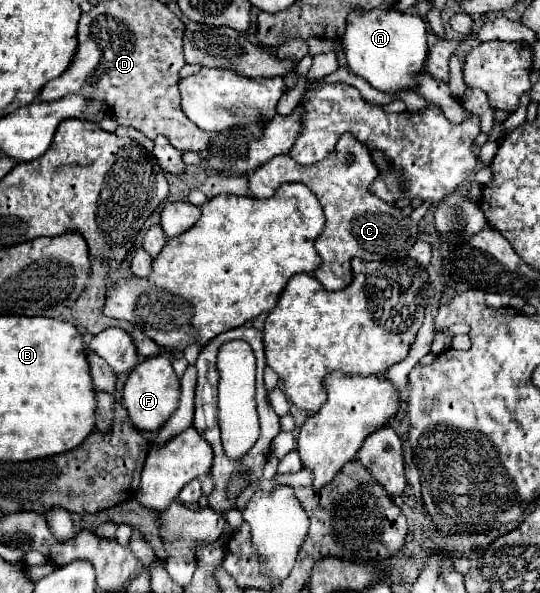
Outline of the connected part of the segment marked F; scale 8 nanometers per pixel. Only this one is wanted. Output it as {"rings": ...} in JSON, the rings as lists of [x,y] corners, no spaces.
{"rings":[[[154,355],[138,363],[128,375],[122,389],[122,401],[128,411],[128,419],[138,431],[160,429],[172,415],[172,411],[178,407],[178,395],[180,395],[180,379],[172,369],[170,359],[164,355]]]}

